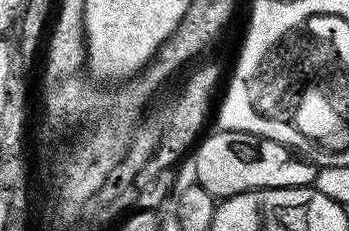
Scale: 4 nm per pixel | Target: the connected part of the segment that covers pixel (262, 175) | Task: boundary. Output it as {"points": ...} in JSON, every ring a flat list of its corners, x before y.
{"points":[[213,130,213,135,208,135,204,140,199,140,200,148,196,151,195,182,202,189,217,197,241,195,244,191,265,191,267,187,311,187,316,181,317,164,307,163,299,159,290,148,284,147,281,141,270,141,261,135,251,135,245,131]]}

